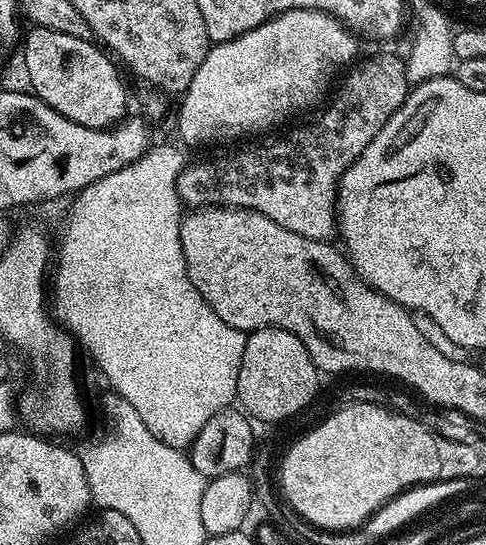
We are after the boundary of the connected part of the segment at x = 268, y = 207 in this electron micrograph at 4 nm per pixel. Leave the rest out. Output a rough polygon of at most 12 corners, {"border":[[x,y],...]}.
{"border":[[355,61],[334,103],[275,146],[187,165],[190,208],[255,210],[330,242],[338,182],[412,89]]}

